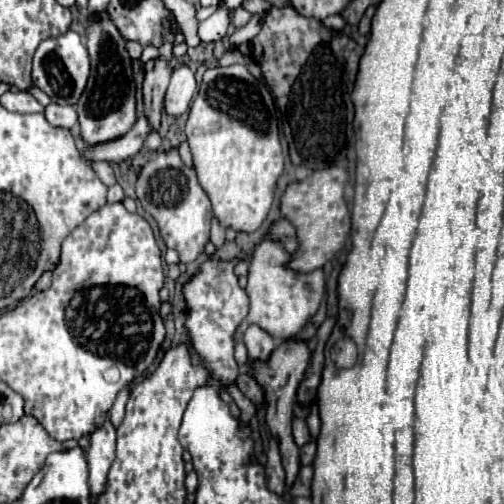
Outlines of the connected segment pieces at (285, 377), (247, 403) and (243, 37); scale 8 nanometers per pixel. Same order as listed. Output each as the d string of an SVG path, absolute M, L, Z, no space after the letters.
M285 340L283 344L277 346L277 350L271 354L271 358L267 362L251 362L253 366L253 376L257 378L257 382L263 386L265 390L265 402L267 402L267 424L269 430L273 434L273 438L279 442L281 448L281 456L283 456L283 468L285 468L285 484L287 488L293 486L297 472L301 468L299 462L299 446L293 442L293 434L291 434L291 422L293 422L293 406L295 406L295 394L297 394L297 386L305 376L305 368L309 366L309 348L305 342L299 340Z
M235 384L233 386L229 386L227 391L241 410L241 422L243 422L243 424L250 423L251 419L257 413L255 404L253 404L253 402L251 402L251 400L248 398L245 398L243 393L237 388Z
M253 14L251 20L249 20L243 28L237 30L237 40L231 40L231 44L233 44L233 46L239 46L239 44L243 44L243 42L251 42L251 40L259 34L259 28L261 28L261 16Z

